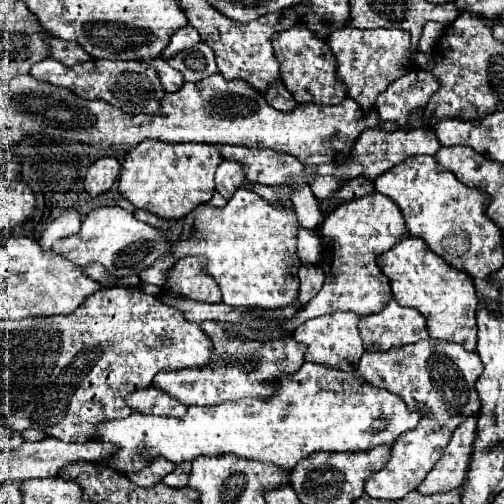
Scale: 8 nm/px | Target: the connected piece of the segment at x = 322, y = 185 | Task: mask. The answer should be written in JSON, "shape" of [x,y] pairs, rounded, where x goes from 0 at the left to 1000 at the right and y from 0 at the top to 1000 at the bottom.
{"shape":[[[629,351],[617,363],[617,379],[629,395],[633,391],[657,391],[657,375],[665,375],[665,367],[673,367],[673,355],[665,355],[665,351]]]}

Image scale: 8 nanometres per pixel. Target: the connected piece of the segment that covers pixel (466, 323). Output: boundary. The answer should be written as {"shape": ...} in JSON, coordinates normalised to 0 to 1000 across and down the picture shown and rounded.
{"shape":[[[808,466],[772,498],[748,514],[752,534],[776,562],[780,593],[800,609],[827,613],[851,649],[851,669],[911,681],[927,696],[942,696],[946,645],[942,645],[942,597],[946,577],[938,550],[891,526],[879,510],[867,510],[835,470]]]}

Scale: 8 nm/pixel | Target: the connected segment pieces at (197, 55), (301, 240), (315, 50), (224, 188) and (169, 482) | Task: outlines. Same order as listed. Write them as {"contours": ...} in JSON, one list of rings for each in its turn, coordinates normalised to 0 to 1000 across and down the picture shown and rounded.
{"contours":[[[[391,85],[391,93],[379,105],[347,109],[331,125],[339,133],[347,133],[351,141],[359,141],[367,161],[383,161],[383,165],[391,165],[431,141],[427,109],[407,85]]],[[[589,454],[589,506],[605,526],[637,526],[637,470],[629,458]]],[[[589,50],[569,62],[546,65],[538,85],[542,85],[546,113],[558,129],[558,161],[593,208],[597,204],[677,204],[688,192],[688,181],[681,177],[681,169],[665,161],[665,117],[657,113],[657,97],[645,77],[633,77],[621,65],[609,65],[609,58],[601,58],[597,50]]],[[[442,319],[442,327],[431,331],[427,343],[427,375],[442,383],[446,395],[458,395],[458,387],[466,383],[466,375],[474,375],[482,367],[482,343],[478,343],[478,327]]],[[[351,923],[347,935],[339,935],[335,942],[327,942],[319,958],[327,958],[331,966],[367,966],[367,962],[371,962],[375,927],[379,927],[379,923]]]]}

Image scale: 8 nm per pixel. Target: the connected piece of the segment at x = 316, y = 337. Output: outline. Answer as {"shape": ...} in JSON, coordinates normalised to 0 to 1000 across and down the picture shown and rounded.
{"shape":[[[665,617],[665,621],[653,621],[653,625],[613,633],[601,645],[593,645],[581,657],[581,669],[585,669],[585,677],[597,677],[597,681],[609,685],[605,716],[673,728],[681,736],[704,736],[708,724],[712,724],[712,708],[724,696],[716,665],[712,665],[712,649],[708,649],[716,629],[720,625],[696,621],[696,617]]]}

